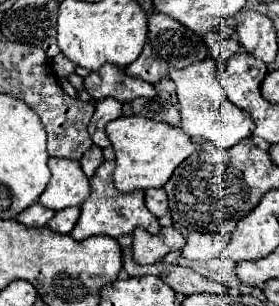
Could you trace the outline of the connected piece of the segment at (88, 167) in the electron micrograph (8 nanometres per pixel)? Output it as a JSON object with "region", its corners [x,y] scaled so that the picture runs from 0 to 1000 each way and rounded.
{"region":[[[330,477],[330,484],[294,510],[294,523],[287,523],[294,556],[301,556],[301,569],[308,569],[315,582],[337,575],[344,549],[351,549],[366,529],[373,529],[373,516],[366,516],[366,484],[351,484],[351,477]]]}

